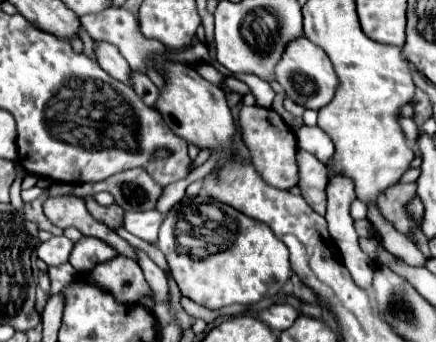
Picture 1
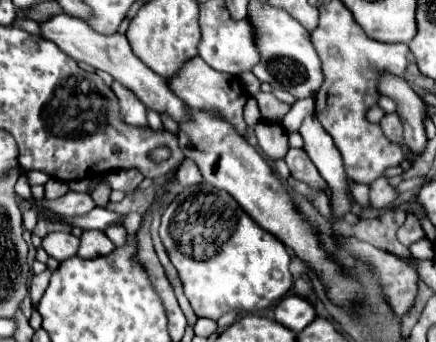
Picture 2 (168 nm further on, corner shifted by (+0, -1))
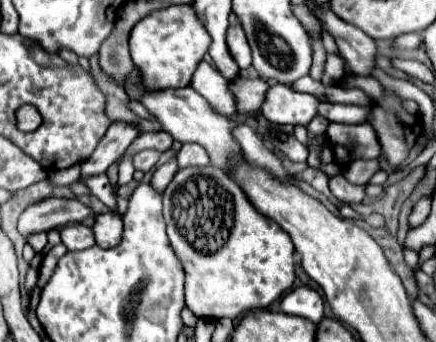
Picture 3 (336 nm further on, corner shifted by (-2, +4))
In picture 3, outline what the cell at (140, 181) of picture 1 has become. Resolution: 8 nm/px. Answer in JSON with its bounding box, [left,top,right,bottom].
[134,151,160,171]

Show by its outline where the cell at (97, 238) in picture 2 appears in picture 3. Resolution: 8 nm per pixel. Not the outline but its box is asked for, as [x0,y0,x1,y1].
[92,213,122,247]

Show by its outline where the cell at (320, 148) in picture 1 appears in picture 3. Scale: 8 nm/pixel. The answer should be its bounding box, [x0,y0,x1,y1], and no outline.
[262,85,320,125]

